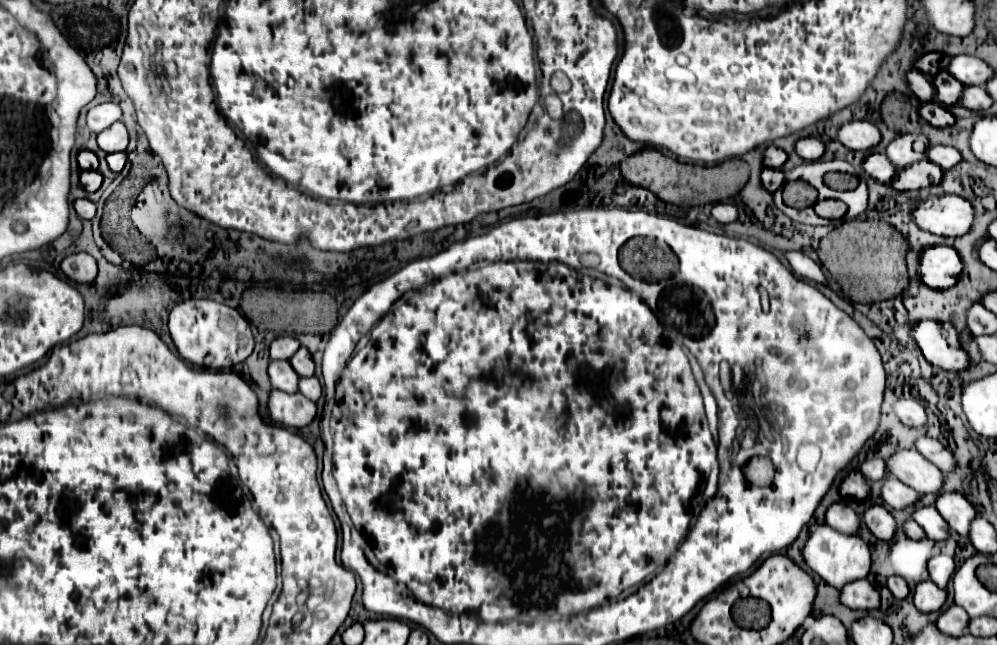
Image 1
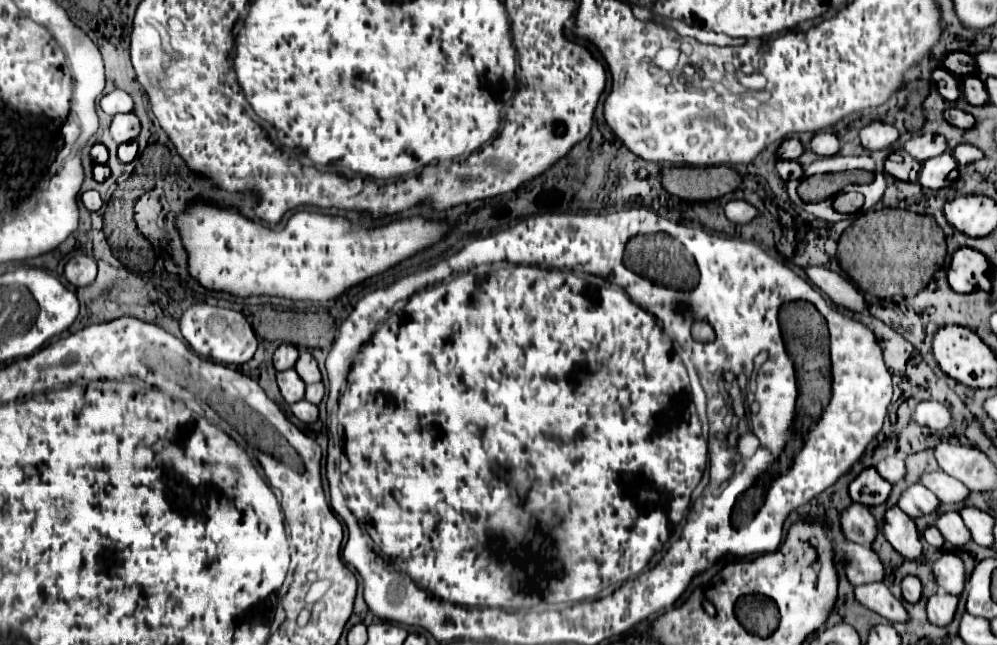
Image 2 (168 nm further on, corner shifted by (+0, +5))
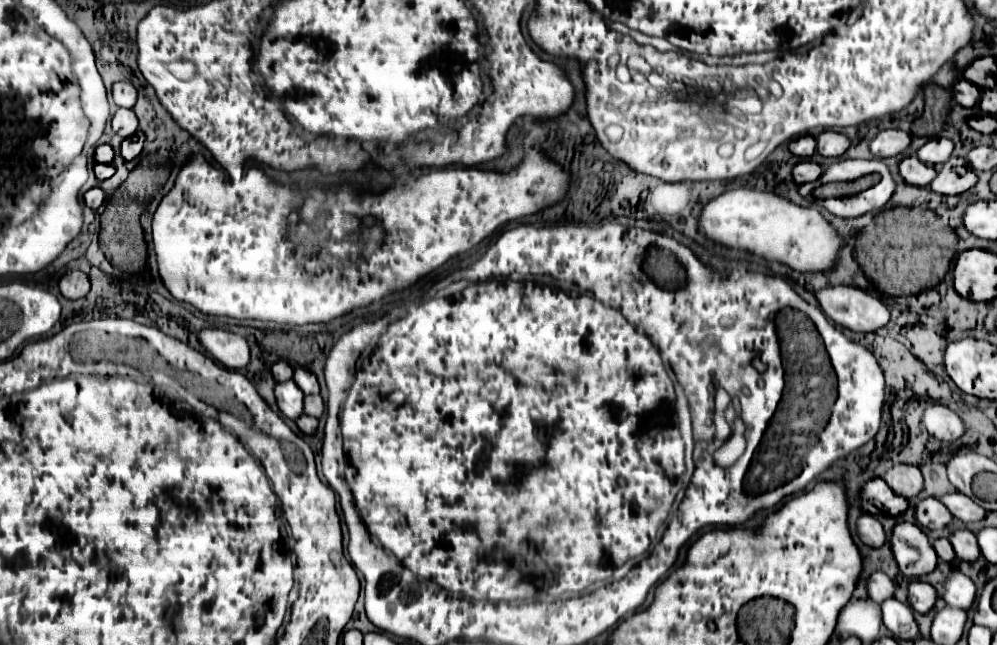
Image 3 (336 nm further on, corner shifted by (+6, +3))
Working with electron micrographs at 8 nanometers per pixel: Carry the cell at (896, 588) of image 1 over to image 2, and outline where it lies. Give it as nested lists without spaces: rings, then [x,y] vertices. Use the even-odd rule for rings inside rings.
[[[906,575],[902,579],[902,597],[908,601],[908,603],[916,603],[922,595],[922,585],[920,585],[920,579],[918,577],[912,577],[912,575]]]

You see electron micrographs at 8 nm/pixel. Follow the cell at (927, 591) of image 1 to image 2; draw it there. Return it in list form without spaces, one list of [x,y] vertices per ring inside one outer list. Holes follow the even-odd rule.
[[[938,591],[938,593],[930,595],[928,603],[926,603],[930,623],[946,627],[952,621],[954,613],[956,613],[956,605],[958,605],[958,597],[948,595],[946,591]]]

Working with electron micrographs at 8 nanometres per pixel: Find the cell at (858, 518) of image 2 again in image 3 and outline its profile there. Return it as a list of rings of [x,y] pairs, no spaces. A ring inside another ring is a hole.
[[[862,515],[858,519],[858,535],[860,539],[870,545],[870,547],[882,547],[886,543],[886,533],[884,527],[878,519],[874,519],[872,515]]]

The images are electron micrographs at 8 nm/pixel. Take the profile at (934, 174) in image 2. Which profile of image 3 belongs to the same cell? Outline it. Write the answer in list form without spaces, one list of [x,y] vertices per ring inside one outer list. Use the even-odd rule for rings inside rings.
[[[952,157],[942,167],[936,167],[938,175],[930,183],[930,189],[942,195],[960,195],[976,185],[976,171],[972,171],[966,159]]]

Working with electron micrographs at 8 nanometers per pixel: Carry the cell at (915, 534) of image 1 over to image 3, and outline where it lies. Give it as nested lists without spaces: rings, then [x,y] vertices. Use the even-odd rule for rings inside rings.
[[[938,539],[938,541],[934,541],[934,549],[936,549],[938,557],[940,557],[942,561],[946,561],[946,563],[952,563],[952,561],[956,559],[956,553],[954,553],[954,549],[952,549],[952,545],[950,545],[948,539]]]

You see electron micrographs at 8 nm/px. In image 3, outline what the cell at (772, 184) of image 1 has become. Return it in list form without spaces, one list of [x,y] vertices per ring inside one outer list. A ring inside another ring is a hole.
[[[802,161],[802,163],[798,163],[798,165],[794,167],[794,171],[792,171],[794,181],[796,181],[798,185],[816,181],[822,173],[824,173],[824,167],[818,165],[818,163],[814,163],[814,161]]]

